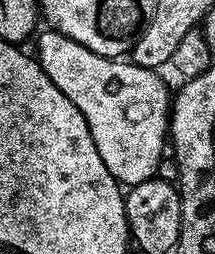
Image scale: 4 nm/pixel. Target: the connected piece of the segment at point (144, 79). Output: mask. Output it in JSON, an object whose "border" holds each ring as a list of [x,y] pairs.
{"border":[[[43,32],[36,37],[37,48],[41,51],[41,68],[47,78],[51,78],[51,82],[55,82],[55,86],[59,86],[59,90],[63,90],[63,94],[67,94],[71,102],[75,102],[79,114],[83,114],[91,130],[91,138],[99,150],[99,158],[103,158],[103,166],[107,166],[113,177],[125,186],[154,179],[157,167],[167,152],[167,129],[170,127],[171,91],[169,92],[168,86],[161,81],[162,73],[134,64],[125,58],[95,54],[87,50],[87,46],[79,46],[79,42],[61,32]]]}

